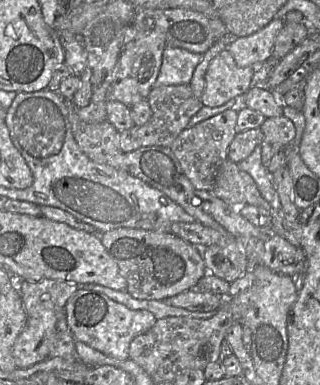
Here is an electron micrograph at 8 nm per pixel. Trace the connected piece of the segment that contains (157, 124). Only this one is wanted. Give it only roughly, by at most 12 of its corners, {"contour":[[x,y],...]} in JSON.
{"contour":[[190,84],[153,86],[152,116],[118,132],[122,152],[170,148],[203,106]]}

